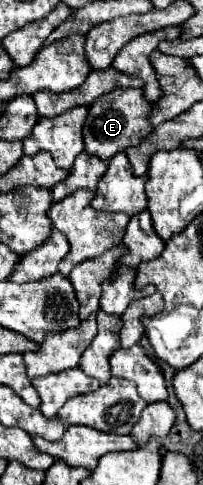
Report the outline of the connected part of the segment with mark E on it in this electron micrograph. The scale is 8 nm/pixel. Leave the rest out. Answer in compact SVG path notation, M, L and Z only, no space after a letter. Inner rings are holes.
M116 88L114 92L108 92L94 100L94 104L88 108L88 116L82 128L84 136L84 152L90 156L96 156L100 160L110 160L120 150L126 150L128 146L140 144L150 132L152 126L148 122L148 112L152 110L152 104L144 100L140 88Z

